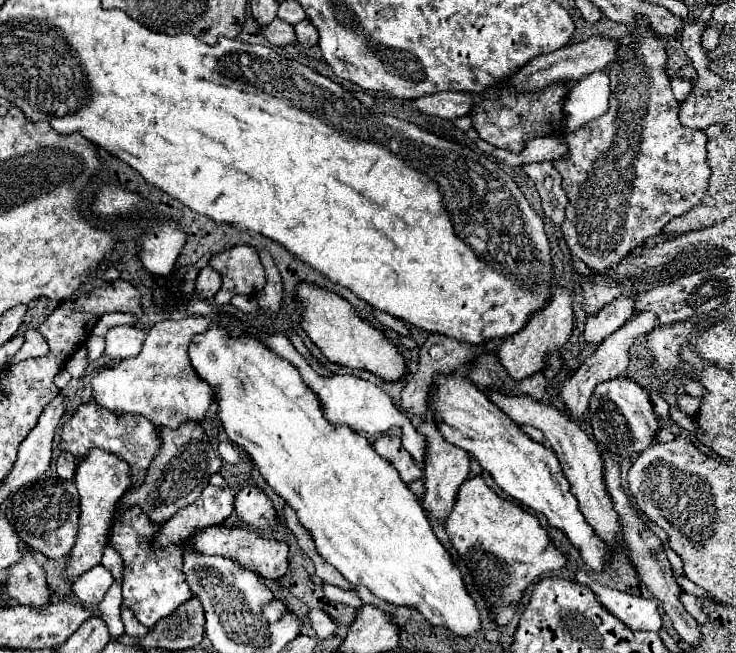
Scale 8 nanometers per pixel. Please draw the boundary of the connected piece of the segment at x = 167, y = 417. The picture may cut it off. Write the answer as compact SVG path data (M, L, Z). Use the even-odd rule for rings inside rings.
M192 315L180 321L160 321L148 331L146 343L138 357L118 361L114 367L102 369L92 379L92 395L96 403L110 411L144 415L156 427L178 427L184 421L202 421L214 397L210 393L210 385L204 385L204 381L194 373L194 367L186 357L186 349L192 337L204 333L204 329L212 323L228 329L232 337L246 333L240 323L222 317Z

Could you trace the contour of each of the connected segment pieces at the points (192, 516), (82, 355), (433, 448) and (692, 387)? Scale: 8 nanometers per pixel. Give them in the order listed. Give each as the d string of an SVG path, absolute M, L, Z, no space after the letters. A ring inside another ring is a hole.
M208 485L192 505L180 509L172 519L164 523L154 543L166 547L168 543L182 541L184 537L194 533L196 527L210 527L210 525L224 523L234 509L236 493L238 489L234 487L216 489Z
M82 347L78 349L78 353L74 353L74 357L70 357L70 361L66 363L66 371L72 375L72 377L82 377L86 367L88 367L88 349Z
M434 421L422 423L418 427L418 433L428 443L426 457L424 457L424 497L422 497L422 503L424 503L424 509L428 511L428 515L436 523L444 523L448 513L452 511L452 507L456 503L456 495L458 495L460 483L464 483L468 479L470 455L466 451L462 451L460 447L450 445L442 435L438 435L438 429L436 429Z
M690 378L682 379L681 385L691 396L701 398L704 393L704 387L698 381L694 381Z

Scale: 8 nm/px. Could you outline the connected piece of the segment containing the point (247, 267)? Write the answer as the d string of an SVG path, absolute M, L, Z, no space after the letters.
M246 245L230 247L212 257L210 267L222 273L222 287L216 295L218 305L228 305L234 295L256 295L266 283L258 253Z

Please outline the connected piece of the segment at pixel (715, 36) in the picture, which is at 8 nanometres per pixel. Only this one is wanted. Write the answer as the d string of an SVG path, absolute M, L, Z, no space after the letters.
M708 27L702 35L702 49L712 51L718 45L718 41L720 41L720 31L716 27Z

